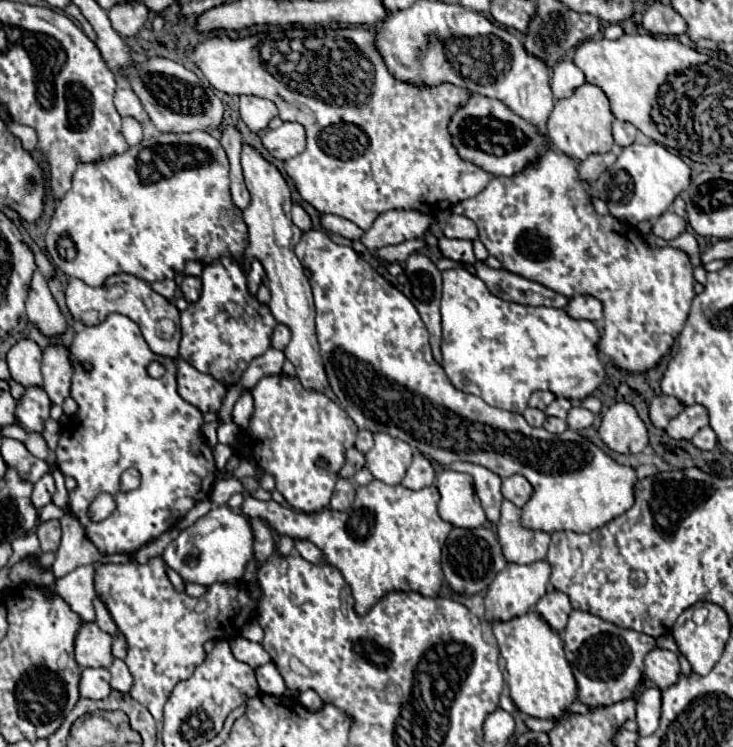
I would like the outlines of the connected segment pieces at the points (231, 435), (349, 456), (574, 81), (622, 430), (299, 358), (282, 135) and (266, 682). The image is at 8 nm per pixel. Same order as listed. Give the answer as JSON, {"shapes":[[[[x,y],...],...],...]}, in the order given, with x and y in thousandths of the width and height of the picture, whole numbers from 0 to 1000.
{"shapes":[[[[317,564],[303,566],[303,569],[297,572],[297,590],[300,590],[303,596],[319,596],[319,593],[322,593],[322,582],[325,582],[325,572],[322,572],[322,566],[317,566]]],[[[480,598],[472,606],[472,620],[464,628],[464,639],[480,641],[494,625],[497,625],[497,606],[491,606],[486,598]]],[[[764,82],[756,90],[756,100],[750,108],[756,133],[778,130],[786,122],[786,116],[791,116],[794,111],[799,111],[799,103],[780,82]]],[[[840,539],[821,556],[819,588],[840,606],[876,606],[884,596],[879,564],[857,539]]],[[[338,194],[330,197],[330,226],[333,226],[336,250],[344,261],[341,274],[333,280],[333,296],[338,301],[338,331],[333,336],[333,349],[349,347],[357,352],[363,363],[366,384],[371,392],[368,416],[377,424],[377,430],[390,435],[398,446],[398,454],[387,467],[387,475],[404,491],[404,502],[409,513],[417,521],[431,521],[442,526],[447,521],[447,502],[442,499],[442,486],[437,483],[437,465],[434,465],[431,435],[428,435],[431,411],[426,403],[423,376],[415,368],[415,357],[401,339],[401,331],[409,323],[412,309],[396,293],[398,266],[396,266],[393,245],[371,218],[357,213]]],[[[387,165],[385,170],[366,175],[357,183],[357,194],[374,213],[393,216],[409,207],[417,197],[415,170],[409,165]]],[[[363,888],[363,890],[352,893],[349,906],[352,906],[352,917],[355,917],[357,928],[366,928],[366,930],[385,930],[387,928],[387,909],[382,906],[374,888]]]]}

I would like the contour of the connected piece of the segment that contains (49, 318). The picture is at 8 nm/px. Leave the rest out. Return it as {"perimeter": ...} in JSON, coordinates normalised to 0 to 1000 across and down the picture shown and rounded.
{"perimeter":[[[46,365],[41,379],[41,392],[35,403],[35,422],[41,432],[63,451],[79,451],[87,448],[93,440],[90,427],[85,424],[68,387],[65,376],[57,365]]]}

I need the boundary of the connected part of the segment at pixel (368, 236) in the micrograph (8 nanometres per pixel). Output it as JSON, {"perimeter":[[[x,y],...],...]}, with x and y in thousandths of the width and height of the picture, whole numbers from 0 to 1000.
{"perimeter":[[[535,280],[521,285],[510,301],[494,315],[494,325],[505,333],[521,333],[529,328],[546,328],[554,320],[576,317],[589,301],[589,290],[562,280]]]}

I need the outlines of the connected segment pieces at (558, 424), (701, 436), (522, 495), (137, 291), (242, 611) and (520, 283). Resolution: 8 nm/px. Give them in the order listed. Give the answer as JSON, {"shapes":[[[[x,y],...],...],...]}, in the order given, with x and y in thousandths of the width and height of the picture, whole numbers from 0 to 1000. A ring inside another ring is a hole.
{"shapes":[[[[748,558],[745,566],[742,566],[742,574],[750,577],[750,580],[769,580],[775,574],[772,564],[769,561],[761,561],[761,558]]],[[[960,572],[960,574],[955,574],[955,577],[944,585],[944,593],[947,593],[952,601],[974,601],[974,598],[977,598],[977,580],[974,580],[969,572]]],[[[698,636],[685,644],[685,663],[704,679],[712,679],[726,663],[726,649],[715,636]]],[[[172,368],[172,379],[156,379],[156,382],[139,382],[139,384],[120,384],[109,373],[95,373],[95,379],[90,384],[90,406],[93,406],[93,414],[101,422],[101,427],[112,427],[115,419],[131,416],[134,427],[131,427],[128,435],[134,435],[136,430],[142,430],[142,424],[147,424],[153,419],[172,422],[172,424],[177,424],[191,438],[191,443],[194,443],[202,465],[213,475],[221,475],[221,478],[229,478],[229,481],[243,481],[246,446],[240,443],[240,448],[232,456],[224,456],[213,446],[213,430],[221,427],[221,424],[229,424],[229,427],[246,432],[246,416],[243,416],[243,411],[232,400],[221,398],[218,392],[213,392],[199,376],[194,376],[194,373],[183,371],[183,368]]],[[[207,746],[199,754],[188,754],[180,748],[166,756],[142,754],[142,756],[131,759],[128,786],[131,786],[131,799],[153,821],[158,839],[172,853],[175,880],[169,885],[183,906],[177,930],[207,954],[210,965],[216,968],[216,976],[221,973],[224,941],[226,941],[232,925],[237,922],[237,917],[256,909],[265,901],[265,896],[278,885],[278,880],[281,880],[278,861],[286,855],[317,855],[341,829],[347,829],[349,815],[352,815],[352,805],[341,797],[341,791],[330,780],[292,780],[284,786],[284,791],[273,802],[240,791],[226,770],[221,746]],[[276,802],[284,805],[284,813],[278,818],[270,815],[270,807]]],[[[649,349],[649,368],[666,382],[666,387],[671,387],[671,392],[677,392],[677,398],[688,403],[704,403],[712,408],[742,408],[759,414],[769,414],[775,406],[775,398],[761,395],[737,379],[720,376],[718,371],[709,371],[690,360],[668,360],[658,349]]]]}

